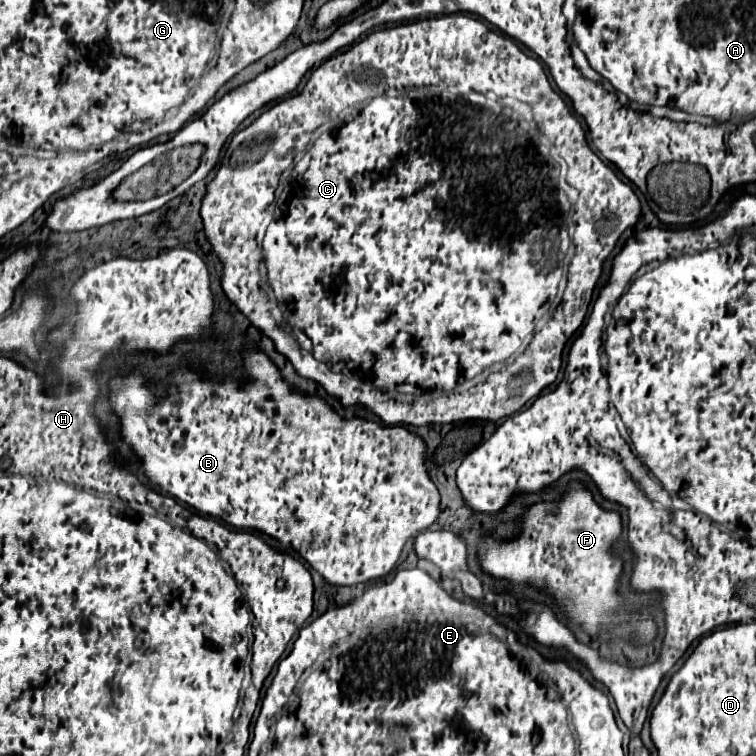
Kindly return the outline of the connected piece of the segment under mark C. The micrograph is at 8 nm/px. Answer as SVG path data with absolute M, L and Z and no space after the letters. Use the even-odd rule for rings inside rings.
M465 14L424 15L424 17L416 17L418 21L414 21L416 19L406 19L408 23L397 21L394 23L394 27L378 28L372 31L374 33L368 33L370 35L366 35L362 41L354 43L344 53L338 53L338 55L326 59L312 73L312 77L308 79L308 83L300 95L282 99L280 103L276 103L274 107L264 111L250 127L238 131L232 137L230 145L226 147L226 155L220 163L216 177L206 187L206 195L204 195L202 207L200 207L200 217L204 223L206 239L210 241L210 245L214 247L214 253L218 255L218 259L222 263L222 289L228 295L228 299L250 319L250 323L254 327L258 327L266 337L270 337L274 341L276 351L282 353L294 365L294 369L300 377L312 379L318 385L322 385L326 389L326 393L336 397L346 409L354 407L354 405L364 407L366 411L378 415L384 425L422 427L422 425L458 423L458 421L468 421L468 419L498 421L502 417L514 415L532 397L538 397L558 377L566 341L584 323L584 317L588 313L588 303L592 299L592 291L602 279L604 261L614 251L620 235L628 227L634 227L638 221L638 215L640 215L640 201L638 201L636 193L628 185L624 185L616 177L616 173L612 169L608 169L608 165L604 161L600 161L600 157L596 153L592 153L592 149L588 147L585 131L577 116L567 103L564 103L567 101L562 94L556 92L554 82L550 81L552 76L548 65L536 53L532 53L524 45L524 41L514 39L514 37L510 39L510 35L506 35L502 29L488 23L480 15ZM472 89L486 91L486 93L476 93ZM388 93L392 93L394 97L386 97L386 101L380 103L378 97L384 97ZM526 99L542 99L542 101L536 101L534 109L532 109L532 105L528 105L530 101L526 101ZM322 125L328 125L328 131L320 133L320 137L314 139L314 133L318 129L322 129ZM296 155L302 155L302 159L298 163L294 163L294 179L288 179L288 183L284 183L284 189L274 203L274 213L272 213L272 221L270 221L266 218L268 215L264 211L276 197L276 189L280 185L278 180L280 175L286 171L286 167L292 163L292 159L296 159ZM560 164L568 164L568 183L580 191L580 197L576 203L576 233L574 233L576 255L574 255L574 261L570 261L570 273L568 273L564 301L554 309L554 313L552 313L550 321L544 325L544 329L534 333L536 323L550 311L550 305L556 297L556 287L564 273L564 257L566 257L571 244L568 225L566 225L570 201L568 201L566 191L560 185L560 181L566 183L564 169ZM260 259L264 259L264 263L266 263L268 285L272 287L272 291L278 299L278 307L282 309L282 317L292 327L292 333L296 335L296 339L290 333L286 333L284 329L278 329L276 321L270 317L270 311L266 309L268 295L260 287L260 273L258 273ZM550 269L554 269L552 275L548 273ZM530 335L532 335L532 341L528 345L524 345L524 341ZM492 365L504 365L504 369L490 373L484 383L478 383L464 393L454 391L464 379L472 379L482 369L492 367Z

